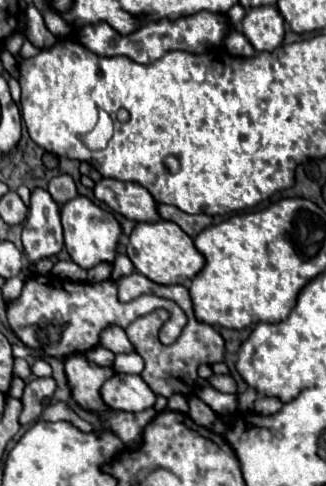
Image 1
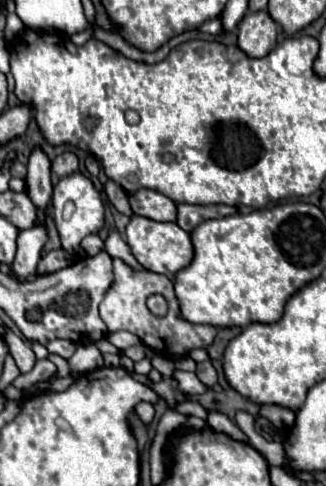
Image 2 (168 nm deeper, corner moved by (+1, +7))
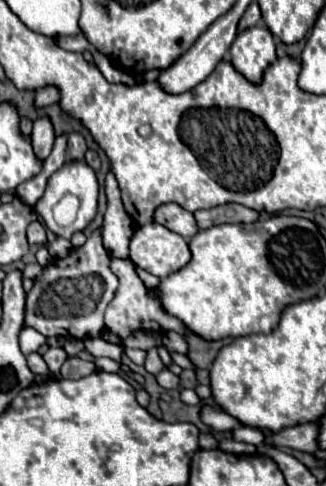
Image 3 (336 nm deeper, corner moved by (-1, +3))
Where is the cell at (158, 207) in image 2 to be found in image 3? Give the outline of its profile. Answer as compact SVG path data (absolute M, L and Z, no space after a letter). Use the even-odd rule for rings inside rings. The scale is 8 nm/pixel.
M164 203L164 205L160 205L156 209L156 213L154 213L154 219L160 225L168 227L170 231L182 235L184 239L190 239L192 235L198 233L194 215L190 211L186 211L186 209L182 209L180 205L176 205L176 203Z

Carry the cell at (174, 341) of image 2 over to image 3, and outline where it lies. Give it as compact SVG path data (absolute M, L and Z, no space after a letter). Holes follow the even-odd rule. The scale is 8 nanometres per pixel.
M112 257L112 273L118 277L120 285L118 285L118 291L114 295L114 299L110 301L106 313L104 313L104 323L106 323L106 329L114 331L116 335L120 335L122 339L126 339L130 333L138 331L138 329L150 329L154 333L164 333L164 331L176 331L180 335L184 333L190 333L186 329L184 323L180 323L176 317L168 315L164 311L164 307L160 305L160 299L158 299L158 293L156 291L148 291L142 283L142 279L138 277L136 273L136 265L132 263L132 259L118 259L118 257Z

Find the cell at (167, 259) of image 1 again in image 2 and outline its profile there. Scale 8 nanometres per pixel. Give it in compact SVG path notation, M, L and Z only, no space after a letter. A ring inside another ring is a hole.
M132 215L130 223L126 225L126 243L132 255L136 257L136 261L144 269L154 271L154 273L164 273L168 277L176 275L194 259L194 247L192 247L190 235L184 229L180 229L176 223L158 223L146 217Z

